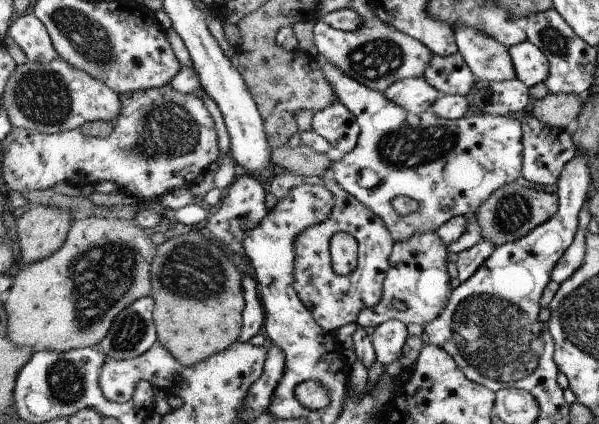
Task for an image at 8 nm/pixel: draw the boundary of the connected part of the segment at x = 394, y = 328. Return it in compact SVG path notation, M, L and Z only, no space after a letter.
M395 318L385 319L370 336L376 360L386 368L402 354L402 348L408 336L404 322Z

